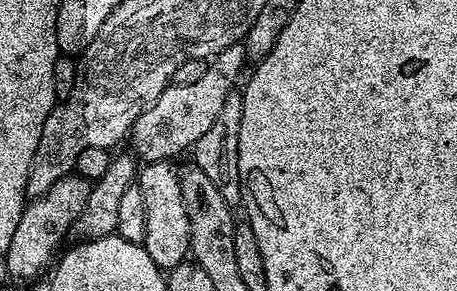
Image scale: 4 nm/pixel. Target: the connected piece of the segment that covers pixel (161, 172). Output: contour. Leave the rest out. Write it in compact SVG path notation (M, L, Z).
M170 160L144 164L137 173L137 184L145 198L145 239L142 247L164 271L176 269L188 260L191 252L191 224L181 193L181 173Z

